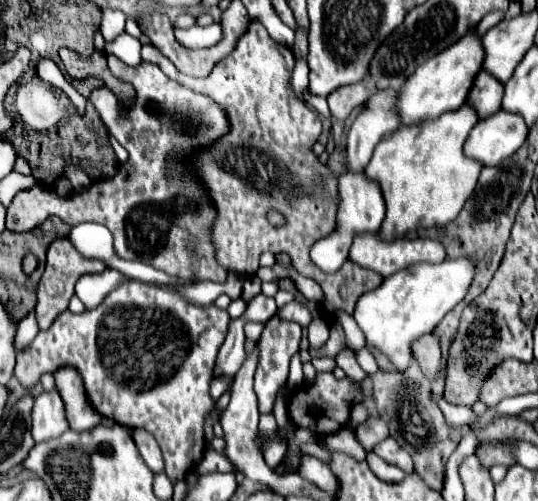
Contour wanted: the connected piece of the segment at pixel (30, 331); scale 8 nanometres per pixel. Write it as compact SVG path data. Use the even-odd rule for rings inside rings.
M29 313L27 317L23 317L17 327L17 351L21 351L21 347L25 343L31 343L35 339L37 331L39 331L39 327L35 321L35 313Z

